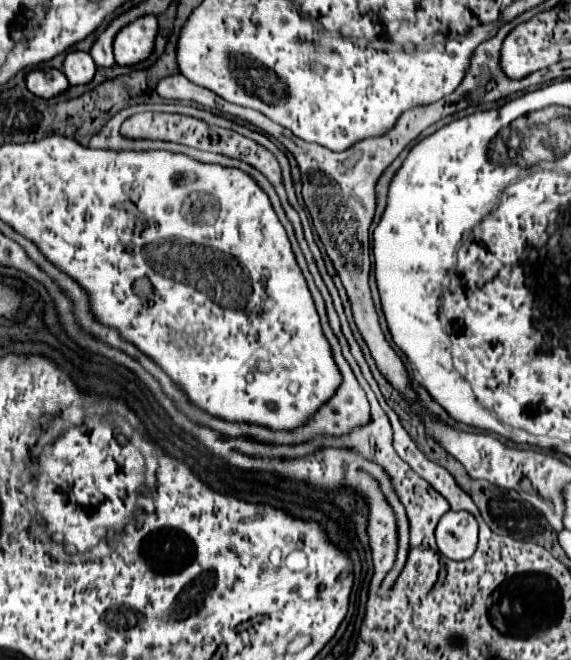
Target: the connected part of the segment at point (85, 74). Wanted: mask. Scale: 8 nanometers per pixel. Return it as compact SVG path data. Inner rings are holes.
M69 52L63 60L63 72L69 84L87 84L95 76L95 62L91 60L89 52Z

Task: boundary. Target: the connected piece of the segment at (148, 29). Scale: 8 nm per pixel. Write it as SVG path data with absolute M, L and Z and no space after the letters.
M149 14L139 16L137 20L123 26L113 40L115 62L131 66L145 60L153 50L155 34L157 34L157 18Z

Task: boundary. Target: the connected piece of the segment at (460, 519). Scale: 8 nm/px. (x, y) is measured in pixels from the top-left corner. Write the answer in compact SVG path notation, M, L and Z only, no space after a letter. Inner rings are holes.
M449 510L439 520L435 536L441 554L451 560L467 560L477 548L477 520L465 510Z

